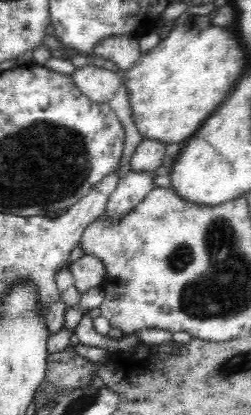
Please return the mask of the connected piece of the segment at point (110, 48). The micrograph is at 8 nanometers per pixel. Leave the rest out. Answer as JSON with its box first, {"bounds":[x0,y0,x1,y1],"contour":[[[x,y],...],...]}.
{"bounds":[94,34,141,72],"contour":[[[122,34],[106,36],[94,44],[94,56],[114,62],[122,72],[132,68],[141,56],[140,38]]]}

